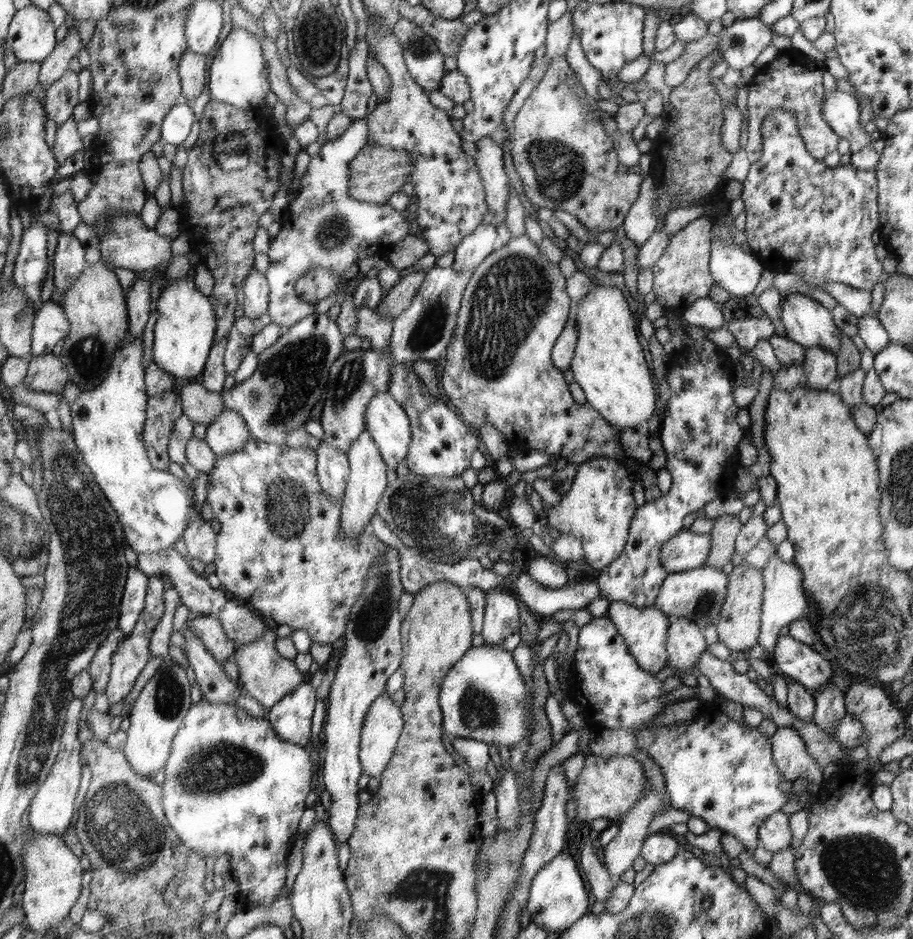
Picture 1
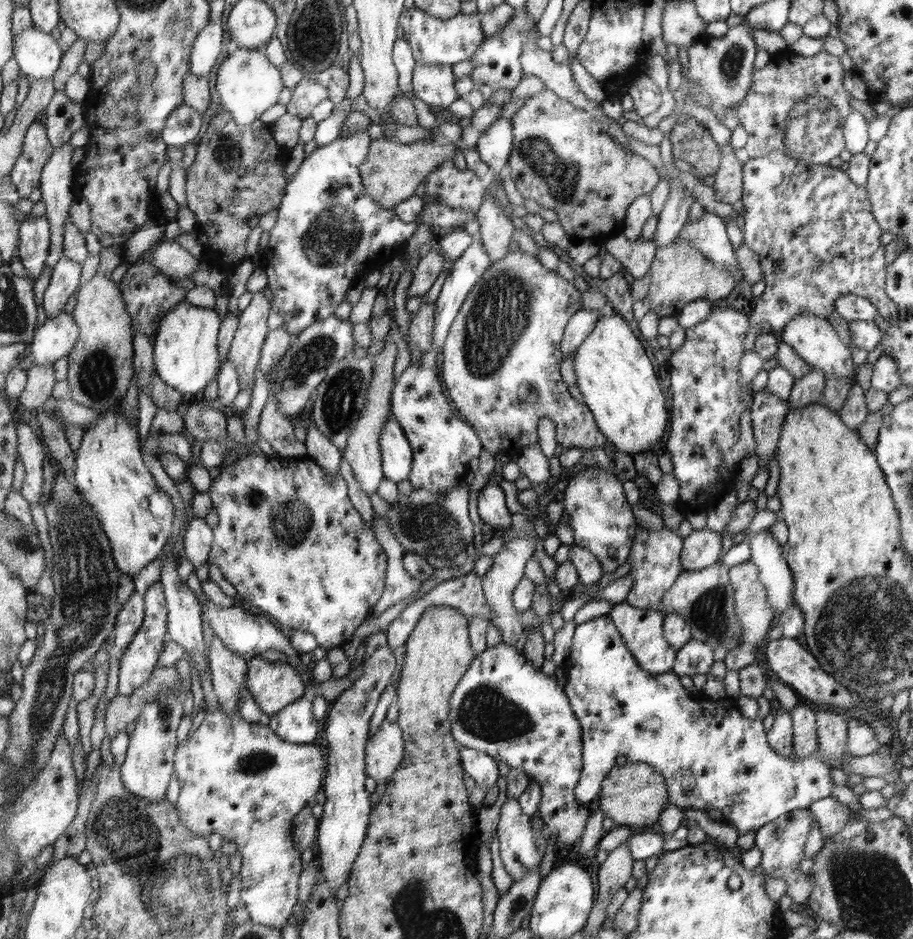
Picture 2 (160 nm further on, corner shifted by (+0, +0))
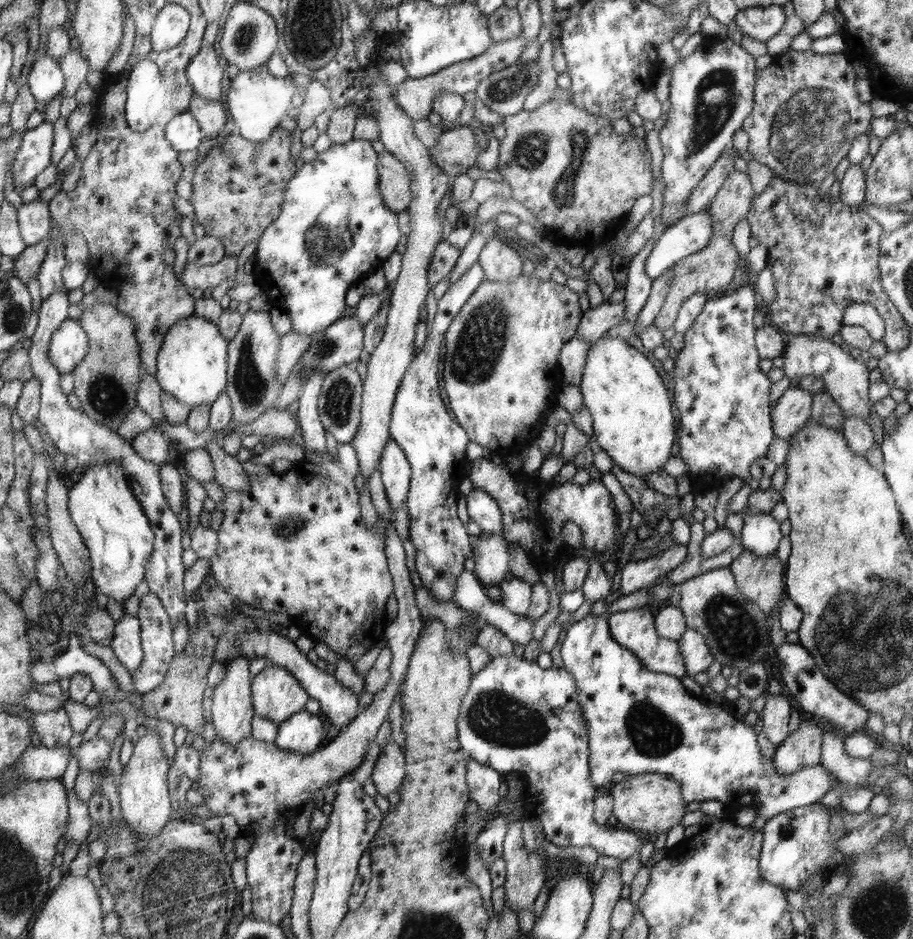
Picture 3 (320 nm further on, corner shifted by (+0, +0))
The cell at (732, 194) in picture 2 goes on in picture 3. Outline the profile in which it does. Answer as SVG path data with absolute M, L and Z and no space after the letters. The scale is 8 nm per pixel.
M738 170L731 172L723 187L716 193L716 196L709 204L712 229L714 229L710 244L704 250L690 254L686 259L678 261L676 265L672 265L666 271L670 272L670 288L668 289L668 295L666 295L666 301L664 301L658 317L653 322L653 325L658 330L663 331L670 328L678 317L678 310L680 310L682 302L686 302L694 294L706 294L708 298L717 297L732 282L738 267L736 262L738 261L738 252L732 243L734 226L740 220L747 218L754 196L755 193L752 190L748 175Z

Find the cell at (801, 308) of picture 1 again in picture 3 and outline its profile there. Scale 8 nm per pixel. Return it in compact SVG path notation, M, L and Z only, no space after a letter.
M821 335L814 336L789 336L785 346L784 370L785 377L792 383L798 383L802 377L808 375L820 378L825 385L825 390L842 409L843 415L861 418L867 423L873 404L870 402L869 387L872 374L868 371L864 360L856 353L846 353L840 345L836 345L830 338Z

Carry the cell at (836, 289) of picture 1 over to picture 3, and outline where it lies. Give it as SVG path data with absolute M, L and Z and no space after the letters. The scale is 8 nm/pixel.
M853 303L849 305L843 313L842 322L844 325L865 328L874 341L884 338L885 322L872 304Z

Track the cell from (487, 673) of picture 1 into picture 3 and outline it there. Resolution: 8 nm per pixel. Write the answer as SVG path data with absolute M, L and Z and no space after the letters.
M501 654L473 675L456 721L458 741L472 761L484 763L502 773L520 773L526 778L524 800L530 815L542 824L547 840L558 847L592 846L598 855L628 860L632 854L640 855L640 848L647 841L638 831L600 826L594 818L594 796L598 789L590 780L588 736L578 695L574 675L564 667L552 665L542 669L537 661L518 658L514 654Z

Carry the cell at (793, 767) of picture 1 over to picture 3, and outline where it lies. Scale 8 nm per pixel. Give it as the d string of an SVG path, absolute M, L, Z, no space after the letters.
M767 693L762 716L762 733L766 739L779 747L790 734L792 704L785 695L771 695Z

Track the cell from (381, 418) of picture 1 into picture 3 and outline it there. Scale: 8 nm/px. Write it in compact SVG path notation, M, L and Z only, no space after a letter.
M389 440L380 455L377 469L381 474L385 493L392 510L408 500L412 468L405 451L397 442Z

